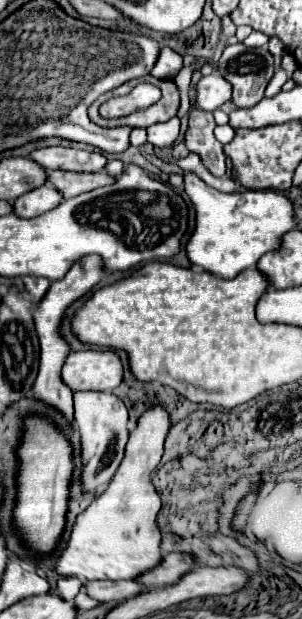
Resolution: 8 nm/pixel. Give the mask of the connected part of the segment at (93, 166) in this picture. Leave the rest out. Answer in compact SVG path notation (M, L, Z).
M44 146L28 154L36 164L68 172L100 172L106 168L106 156L92 150L76 150L64 146Z

